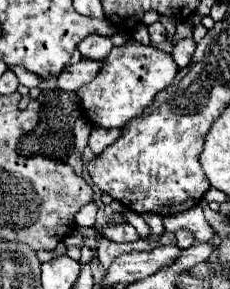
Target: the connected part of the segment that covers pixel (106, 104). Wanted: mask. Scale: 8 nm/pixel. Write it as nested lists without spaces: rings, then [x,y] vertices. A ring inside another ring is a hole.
[[[134,40],[120,48],[112,48],[102,62],[104,64],[94,80],[76,92],[88,122],[102,128],[124,128],[132,118],[140,116],[152,104],[154,96],[168,88],[178,74],[178,66],[170,54]]]

